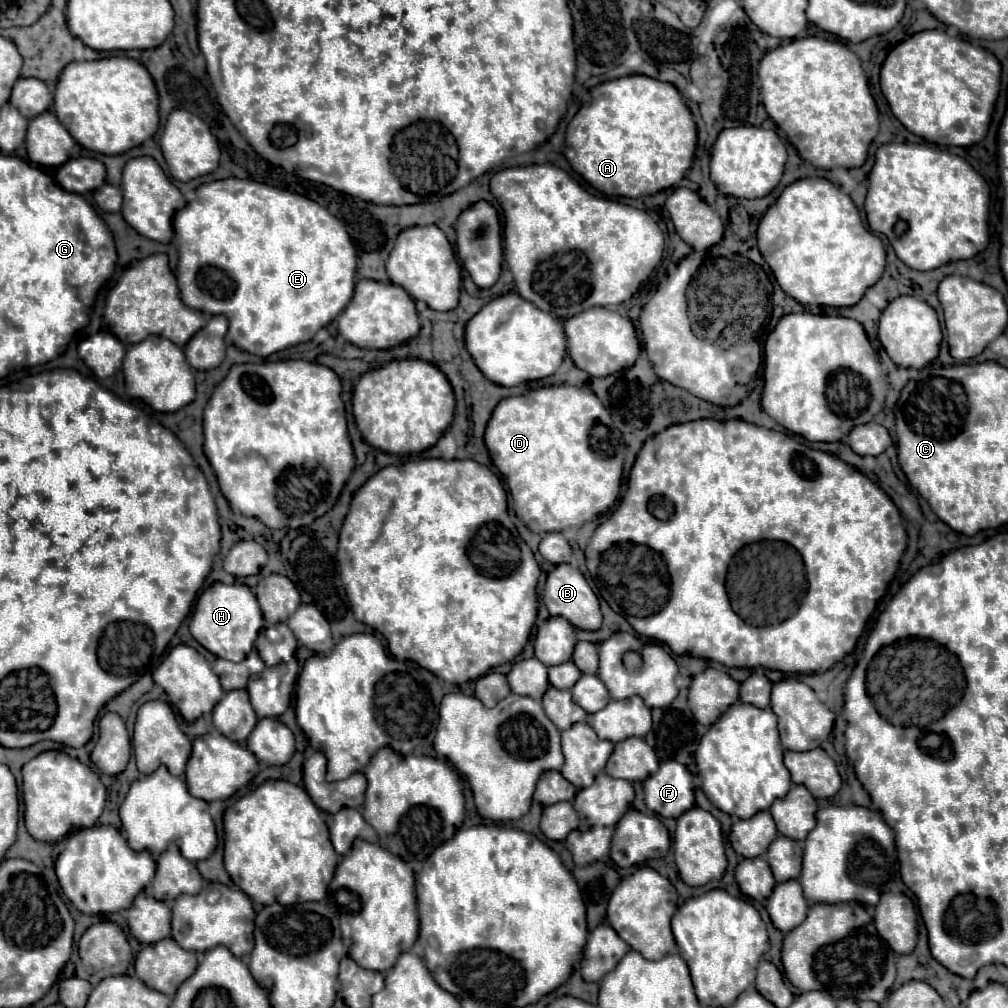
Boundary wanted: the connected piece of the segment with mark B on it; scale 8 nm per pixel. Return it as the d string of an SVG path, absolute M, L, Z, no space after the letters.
M558 564L548 574L546 588L544 588L544 604L550 612L550 616L562 616L580 630L598 630L602 626L602 612L600 612L600 602L598 602L596 594L588 586L586 578L570 564Z

